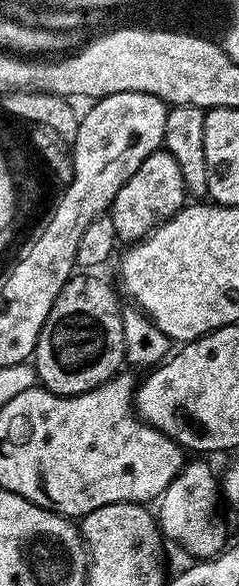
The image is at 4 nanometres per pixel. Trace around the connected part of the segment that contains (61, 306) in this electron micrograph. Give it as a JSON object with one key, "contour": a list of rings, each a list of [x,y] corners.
{"contour":[[[84,271],[66,282],[38,335],[35,376],[39,384],[54,395],[73,397],[97,389],[121,372],[125,364],[122,304],[115,291],[96,276],[100,275]]]}

